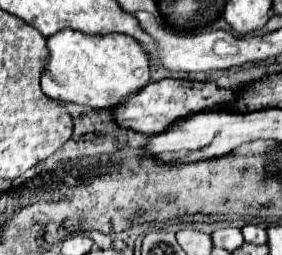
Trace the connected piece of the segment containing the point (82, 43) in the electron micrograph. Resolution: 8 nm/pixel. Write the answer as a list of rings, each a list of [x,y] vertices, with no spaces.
[[[65,28],[47,38],[47,46],[51,56],[47,68],[43,70],[41,86],[49,98],[61,102],[83,104],[95,110],[117,108],[151,80],[149,52],[137,40],[125,34],[89,36]]]

